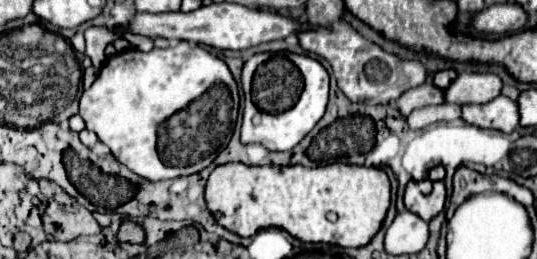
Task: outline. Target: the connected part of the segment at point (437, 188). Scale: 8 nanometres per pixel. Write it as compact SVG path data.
M411 180L405 188L405 206L429 222L445 206L445 184L431 180Z

